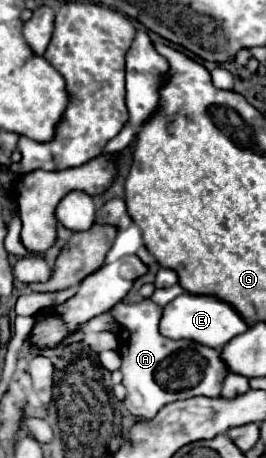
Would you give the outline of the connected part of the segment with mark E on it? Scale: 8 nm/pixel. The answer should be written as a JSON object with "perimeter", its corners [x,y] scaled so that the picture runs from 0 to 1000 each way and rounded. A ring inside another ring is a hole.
{"perimeter":[[[680,640],[673,648],[658,648],[650,657],[635,657],[613,670],[598,723],[605,723],[605,731],[620,731],[635,740],[711,740],[711,745],[741,745],[748,753],[786,753],[801,762],[831,762],[876,736],[891,736],[898,727],[921,727],[929,710],[914,705],[906,688],[868,666],[853,666],[808,648]]]}

